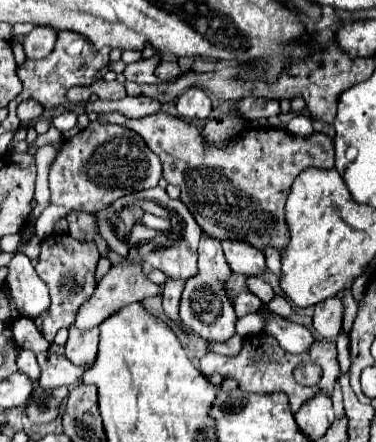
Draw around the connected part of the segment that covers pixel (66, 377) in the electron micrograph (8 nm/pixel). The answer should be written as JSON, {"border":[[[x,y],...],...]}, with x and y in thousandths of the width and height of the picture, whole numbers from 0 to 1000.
{"border":[[[146,794],[98,799],[98,817],[109,826],[104,871],[114,880],[146,880],[146,876],[162,876],[162,871],[194,871],[237,835],[231,826],[184,821],[184,812],[173,803],[157,803]]]}

